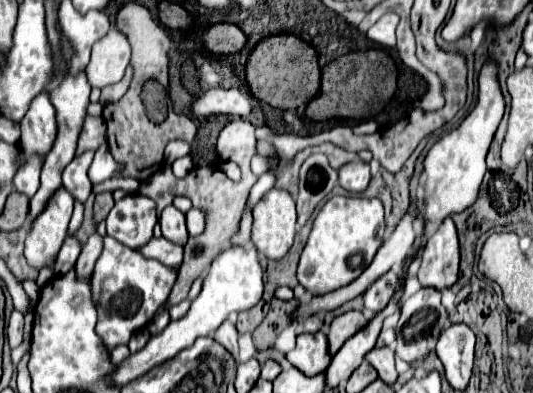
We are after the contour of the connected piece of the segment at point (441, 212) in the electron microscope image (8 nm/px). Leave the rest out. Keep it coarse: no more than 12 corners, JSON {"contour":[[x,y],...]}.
{"contour":[[485,62],[471,114],[429,150],[423,212],[439,226],[469,208],[505,112]]}

